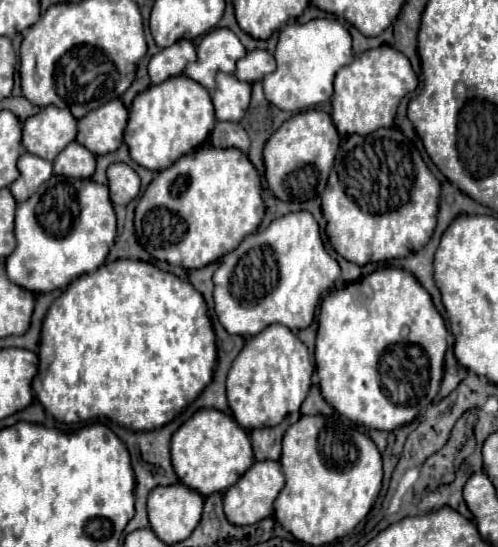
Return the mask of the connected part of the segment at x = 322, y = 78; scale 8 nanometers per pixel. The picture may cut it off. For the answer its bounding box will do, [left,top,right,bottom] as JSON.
[263,18,353,112]

